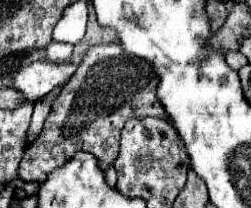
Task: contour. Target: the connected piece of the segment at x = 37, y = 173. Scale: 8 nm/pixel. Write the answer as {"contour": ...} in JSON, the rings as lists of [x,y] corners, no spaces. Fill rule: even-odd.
{"contour":[[[118,44],[90,46],[74,76],[66,82],[64,90],[52,104],[52,112],[44,122],[44,130],[26,148],[20,164],[20,180],[42,182],[48,172],[62,166],[74,152],[94,152],[102,166],[108,168],[120,146],[120,130],[132,116],[162,116],[162,106],[156,100],[158,78],[154,70],[134,56],[126,56]]]}

